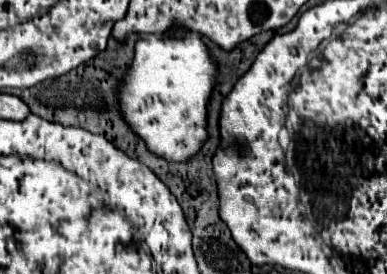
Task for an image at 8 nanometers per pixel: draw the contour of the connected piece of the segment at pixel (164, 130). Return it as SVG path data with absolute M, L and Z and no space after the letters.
M198 37L140 39L134 63L122 85L122 111L128 125L146 141L148 149L168 161L188 161L208 139L206 103L214 87L216 63Z

